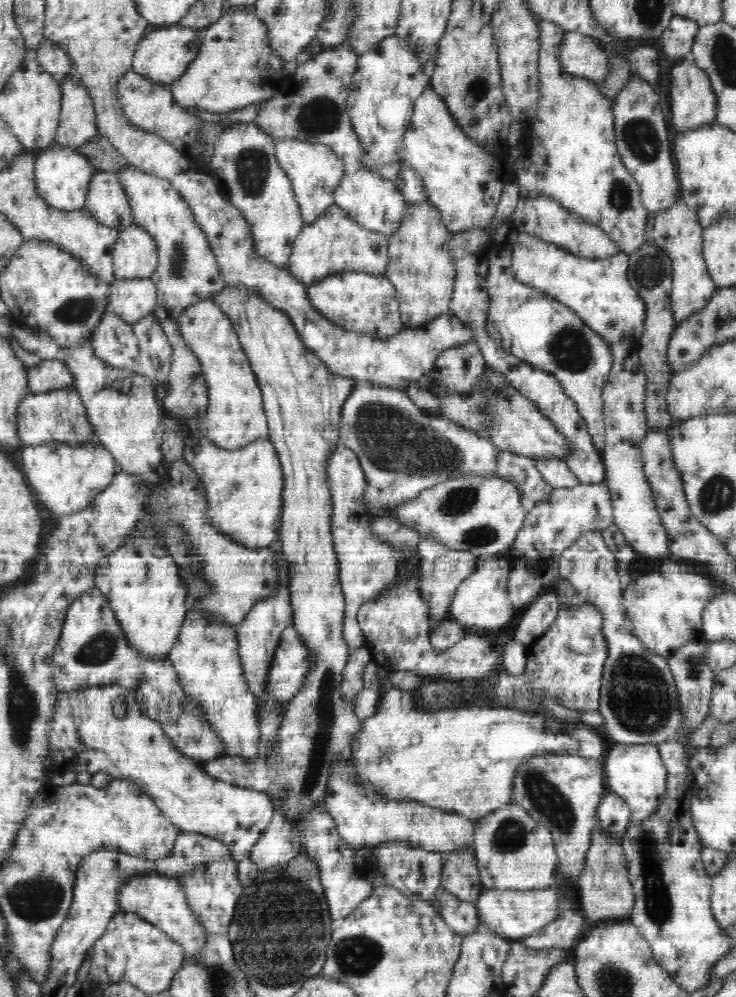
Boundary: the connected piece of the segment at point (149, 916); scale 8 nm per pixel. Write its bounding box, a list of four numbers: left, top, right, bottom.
[119,875,210,962]

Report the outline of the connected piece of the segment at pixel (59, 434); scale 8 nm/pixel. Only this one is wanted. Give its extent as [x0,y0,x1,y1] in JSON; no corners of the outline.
[17,388,100,446]

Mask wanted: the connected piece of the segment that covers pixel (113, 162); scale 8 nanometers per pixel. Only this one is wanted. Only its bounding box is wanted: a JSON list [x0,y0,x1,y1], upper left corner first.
[72,134,129,172]

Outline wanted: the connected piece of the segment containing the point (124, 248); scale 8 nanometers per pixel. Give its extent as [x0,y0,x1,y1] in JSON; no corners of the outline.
[112,223,158,279]

